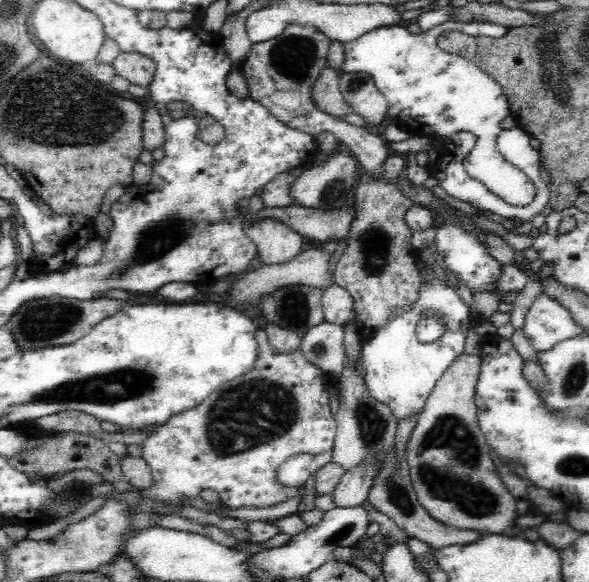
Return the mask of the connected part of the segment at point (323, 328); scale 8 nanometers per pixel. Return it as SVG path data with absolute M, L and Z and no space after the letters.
M322 322L314 328L306 331L300 342L300 353L304 354L304 357L310 361L310 363L316 365L325 374L334 372L336 376L340 376L344 368L345 350L344 350L344 326L332 324L329 322Z

